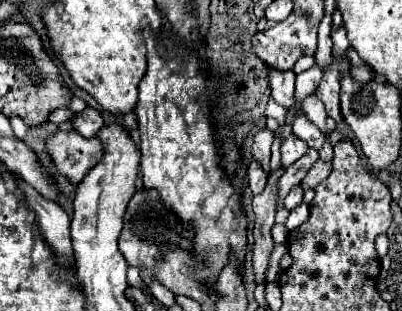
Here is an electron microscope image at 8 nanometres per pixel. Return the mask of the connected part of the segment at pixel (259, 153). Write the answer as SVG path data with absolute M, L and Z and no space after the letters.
M267 129L259 131L253 138L251 154L253 159L257 160L267 175L270 174L270 158L271 146L273 142L273 134Z

